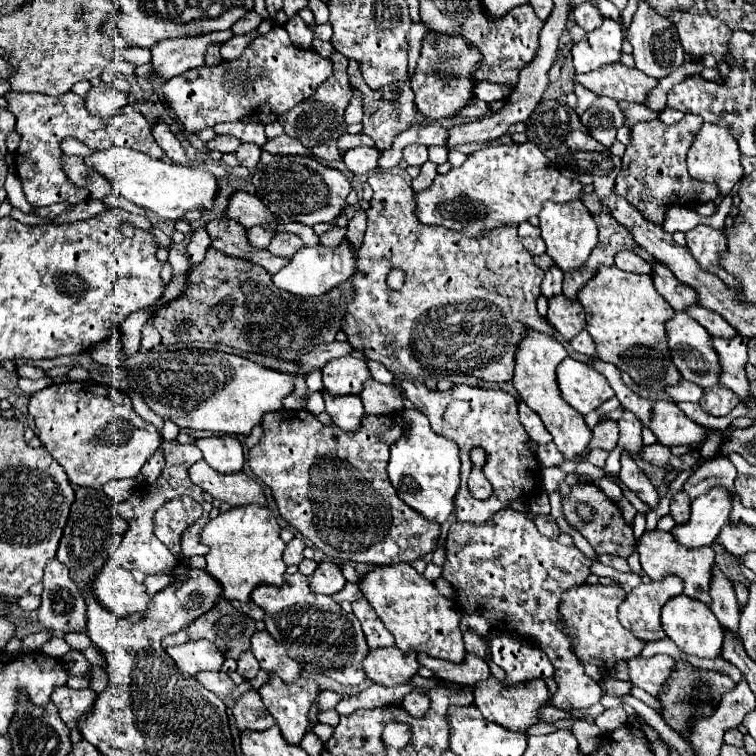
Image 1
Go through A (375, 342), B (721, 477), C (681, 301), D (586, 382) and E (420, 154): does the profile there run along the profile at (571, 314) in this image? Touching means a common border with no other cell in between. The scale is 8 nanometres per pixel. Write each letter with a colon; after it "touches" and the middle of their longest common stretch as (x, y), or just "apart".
A: touches (549, 323)
B: apart
C: apart
D: apart
E: apart

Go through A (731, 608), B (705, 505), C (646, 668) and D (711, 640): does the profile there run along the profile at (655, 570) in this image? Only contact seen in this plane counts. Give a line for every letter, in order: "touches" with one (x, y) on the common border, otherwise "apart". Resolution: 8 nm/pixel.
A: touches (708, 584)
B: touches (687, 545)
C: apart
D: touches (695, 599)

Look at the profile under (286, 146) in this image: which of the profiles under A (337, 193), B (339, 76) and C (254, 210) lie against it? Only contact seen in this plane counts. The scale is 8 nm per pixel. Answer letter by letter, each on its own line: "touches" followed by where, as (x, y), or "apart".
A: touches (284, 154)
B: touches (297, 139)
C: apart

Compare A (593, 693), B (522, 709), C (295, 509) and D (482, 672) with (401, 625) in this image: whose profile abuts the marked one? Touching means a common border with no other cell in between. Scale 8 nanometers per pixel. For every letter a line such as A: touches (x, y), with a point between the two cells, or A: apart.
A: touches (456, 605)
B: apart
C: touches (393, 562)
D: touches (441, 658)

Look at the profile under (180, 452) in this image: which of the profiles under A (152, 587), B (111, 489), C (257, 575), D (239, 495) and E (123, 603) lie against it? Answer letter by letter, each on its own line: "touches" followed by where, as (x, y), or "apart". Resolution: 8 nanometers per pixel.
A: touches (158, 574)
B: touches (129, 496)
C: touches (201, 541)
D: touches (189, 476)
E: touches (119, 564)

